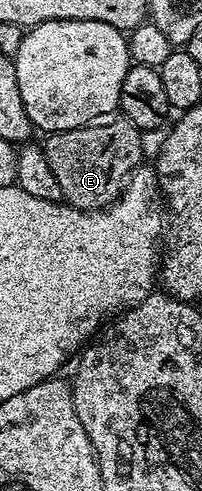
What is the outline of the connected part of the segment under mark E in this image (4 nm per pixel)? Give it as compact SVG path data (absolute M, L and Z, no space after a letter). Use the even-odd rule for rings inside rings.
M110 115L92 125L48 134L44 138L43 148L47 163L50 164L51 171L55 173L59 186L62 187L64 200L77 209L108 209L125 189L129 174L134 173L137 166L142 164L141 134L142 130L123 115Z

